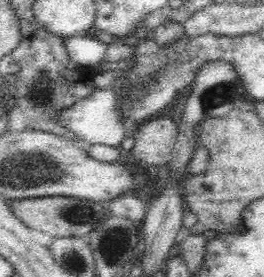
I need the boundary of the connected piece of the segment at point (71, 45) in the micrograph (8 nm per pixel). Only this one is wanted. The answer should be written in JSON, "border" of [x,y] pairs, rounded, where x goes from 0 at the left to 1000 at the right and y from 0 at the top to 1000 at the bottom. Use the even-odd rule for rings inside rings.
{"border":[[[356,126],[318,134],[273,130],[273,137],[250,141],[246,152],[265,209],[333,249],[360,242],[394,217],[409,173],[394,152]]]}

